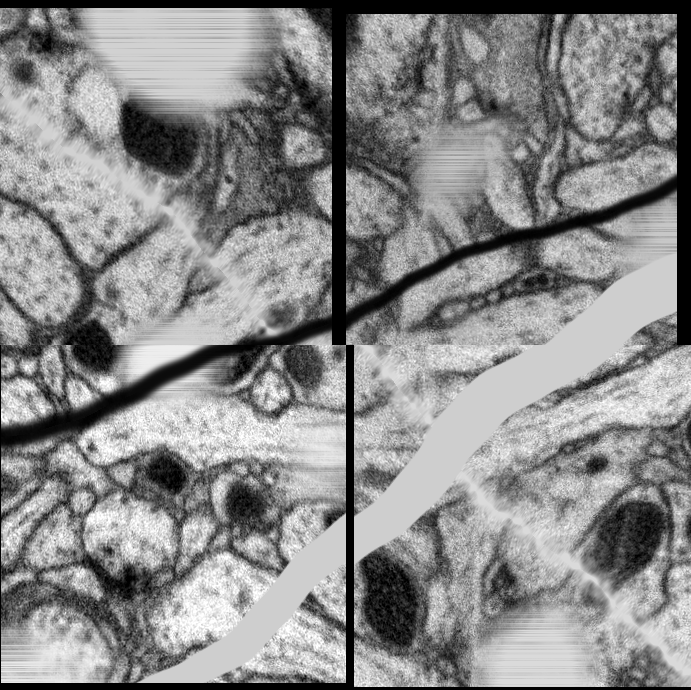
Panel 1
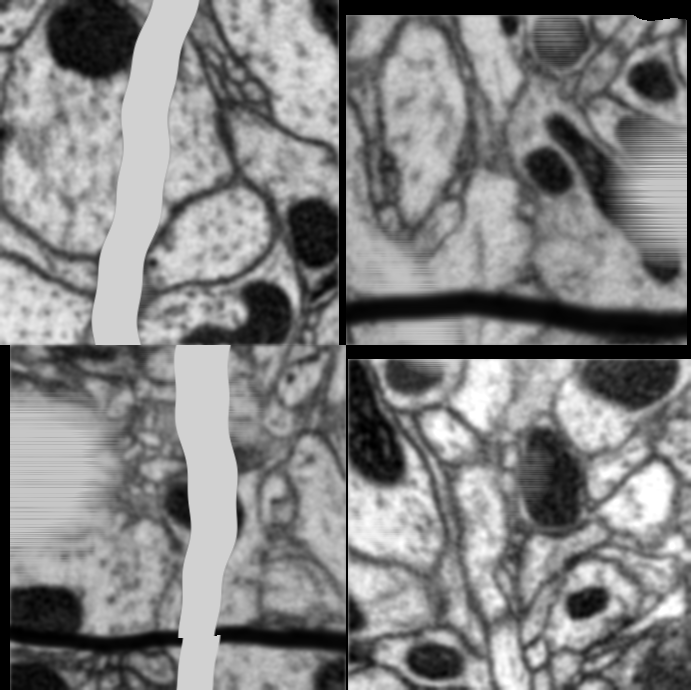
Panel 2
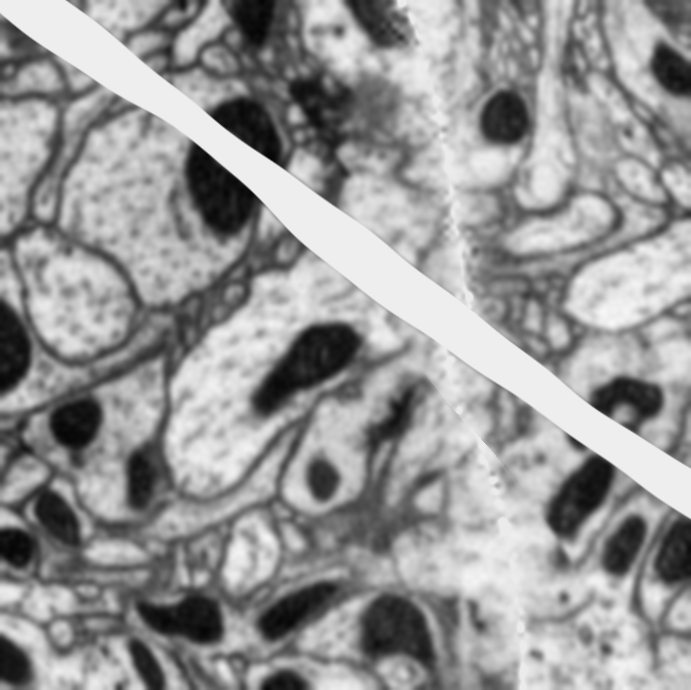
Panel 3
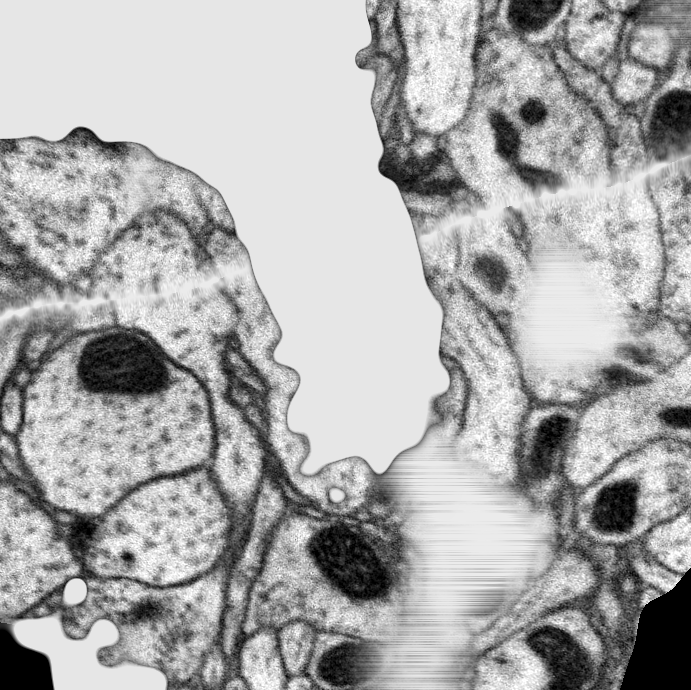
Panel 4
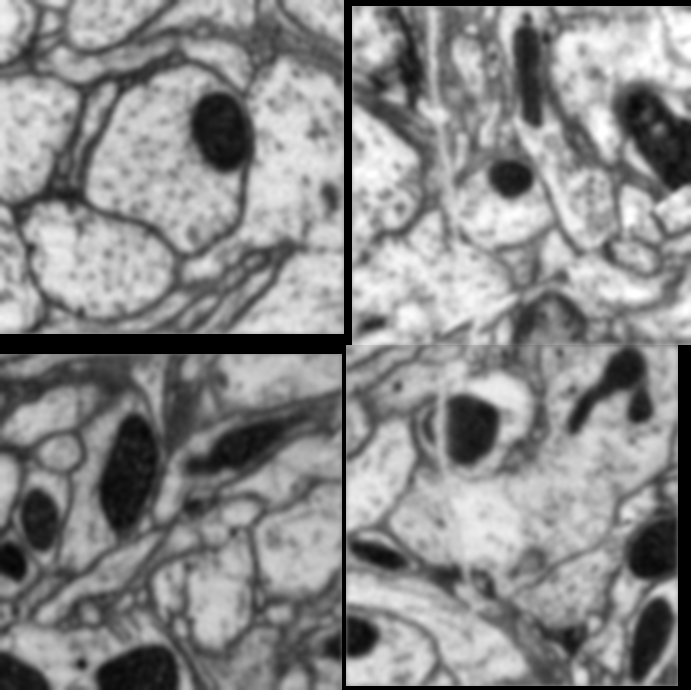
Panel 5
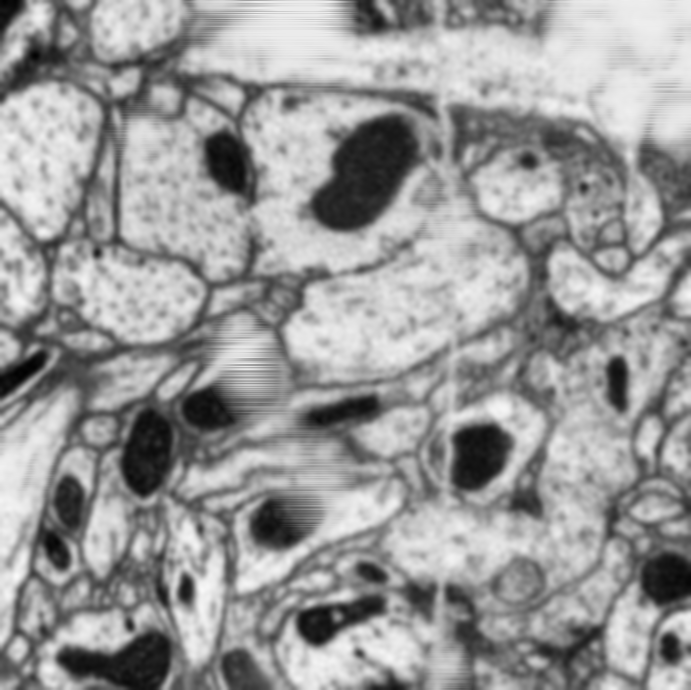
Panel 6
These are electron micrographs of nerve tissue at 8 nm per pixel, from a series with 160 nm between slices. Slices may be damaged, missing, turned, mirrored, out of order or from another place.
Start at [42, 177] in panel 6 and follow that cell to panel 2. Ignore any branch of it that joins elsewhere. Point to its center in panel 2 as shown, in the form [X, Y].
[35, 320]

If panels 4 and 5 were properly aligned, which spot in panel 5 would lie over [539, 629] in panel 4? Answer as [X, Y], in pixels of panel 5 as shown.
[163, 643]

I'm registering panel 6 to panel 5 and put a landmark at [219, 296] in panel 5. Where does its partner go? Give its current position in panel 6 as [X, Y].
[230, 316]

